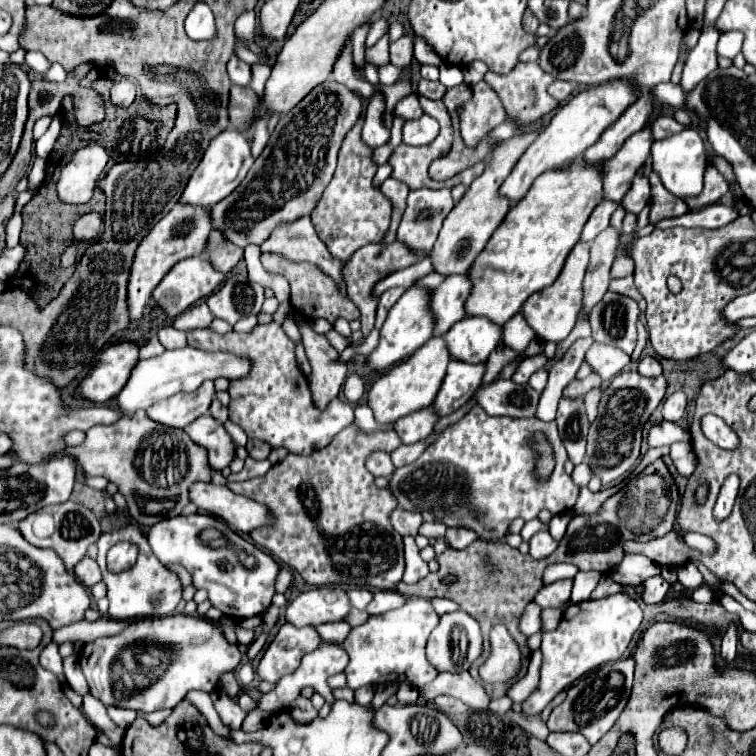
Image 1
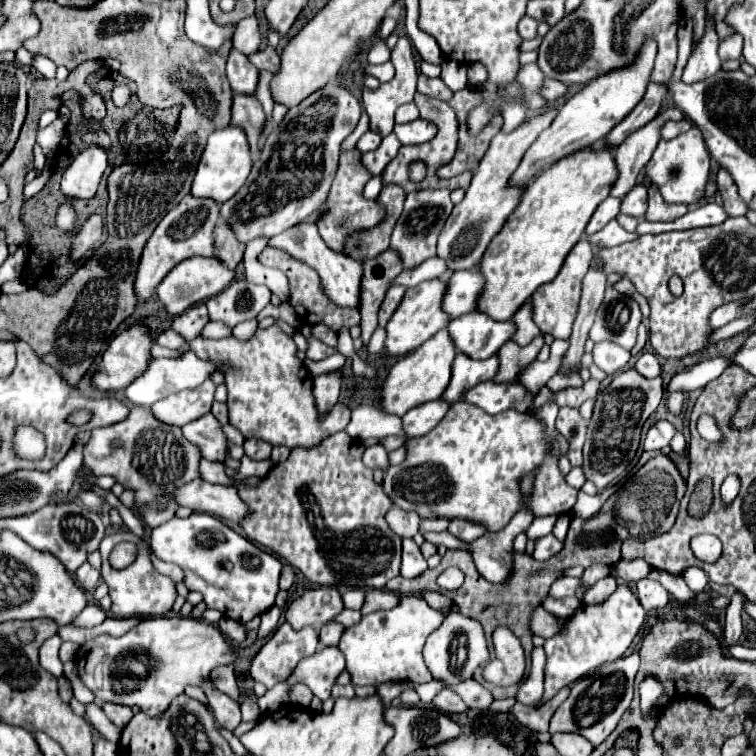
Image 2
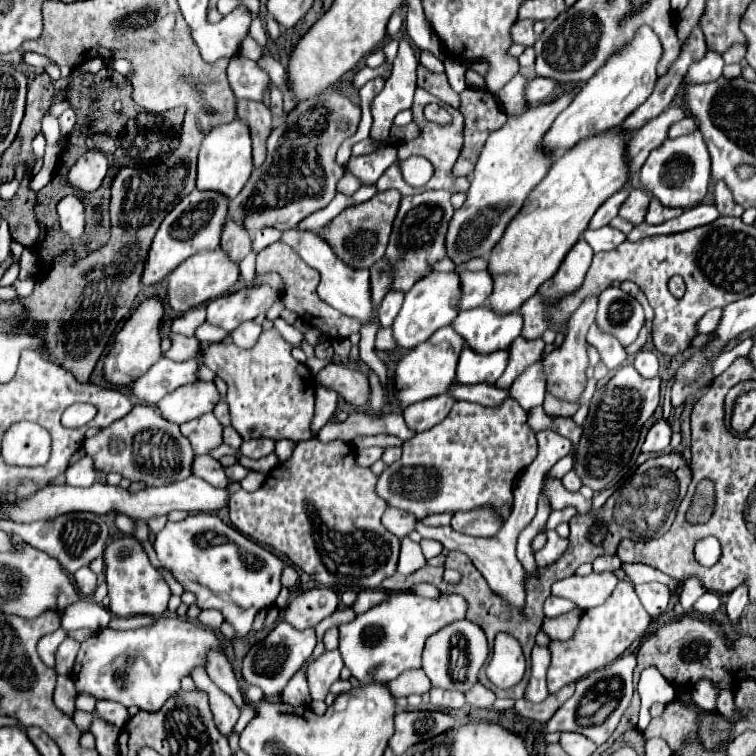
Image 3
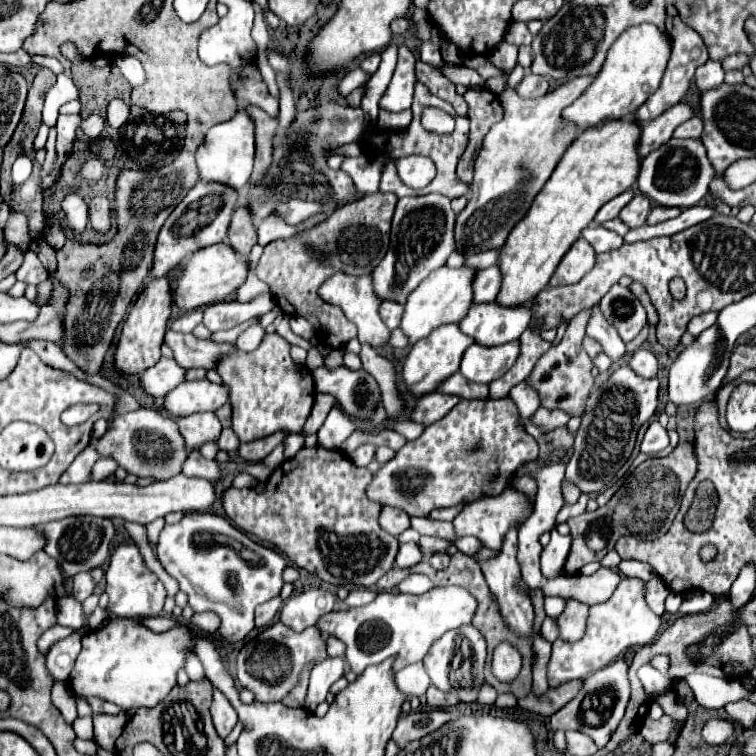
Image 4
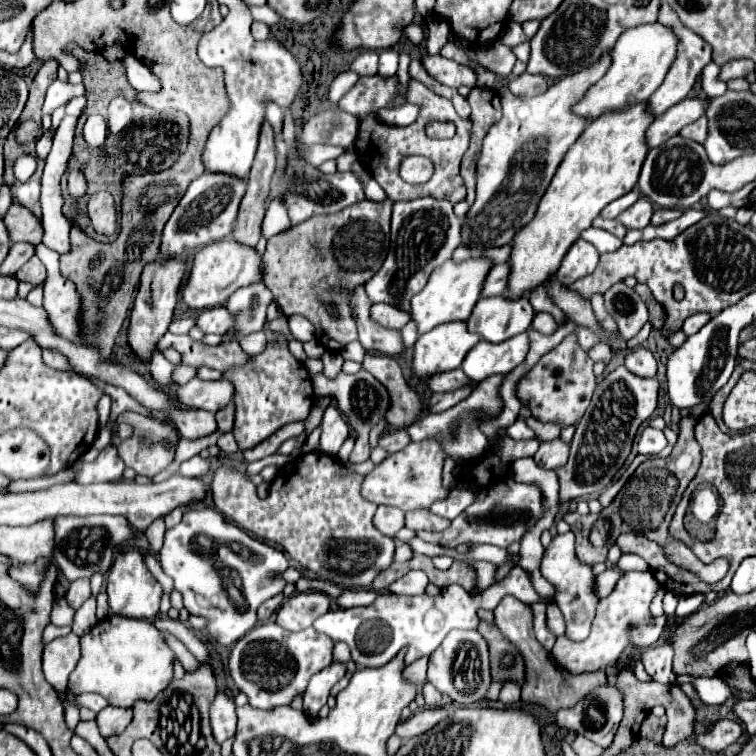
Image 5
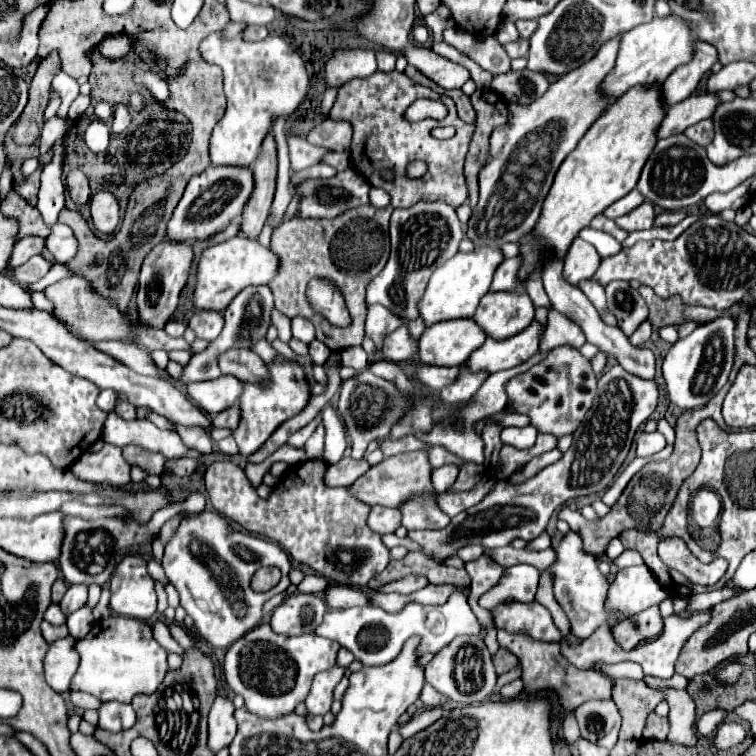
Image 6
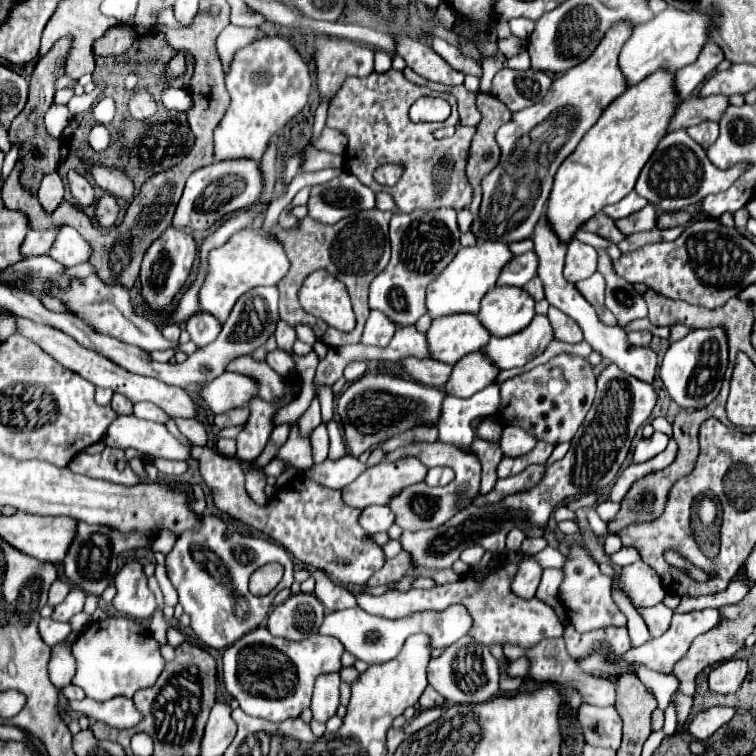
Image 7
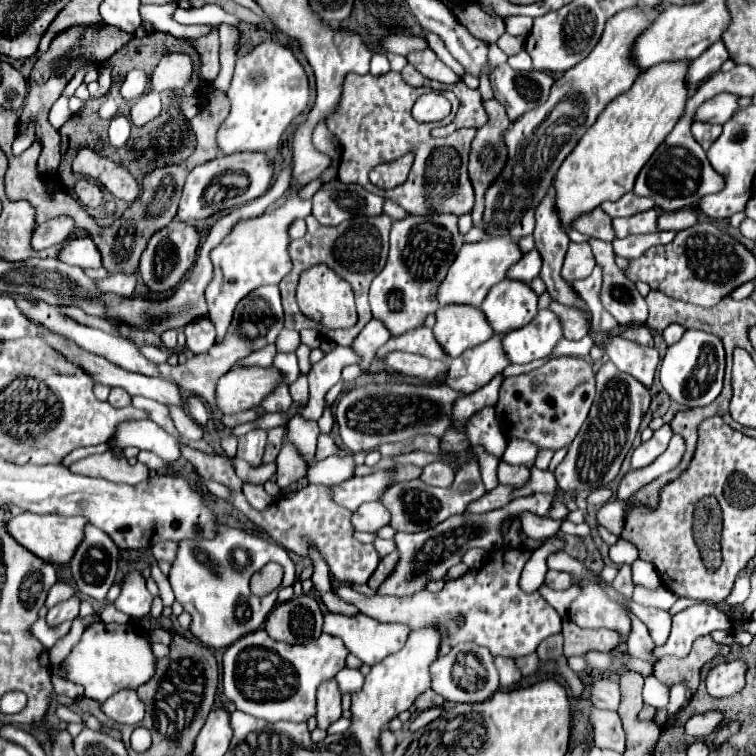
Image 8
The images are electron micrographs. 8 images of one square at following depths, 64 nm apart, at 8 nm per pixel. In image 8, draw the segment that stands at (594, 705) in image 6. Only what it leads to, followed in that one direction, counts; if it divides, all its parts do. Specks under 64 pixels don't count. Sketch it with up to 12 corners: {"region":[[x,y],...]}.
{"region":[[592,708],[594,744],[620,754],[626,732],[612,710]]}

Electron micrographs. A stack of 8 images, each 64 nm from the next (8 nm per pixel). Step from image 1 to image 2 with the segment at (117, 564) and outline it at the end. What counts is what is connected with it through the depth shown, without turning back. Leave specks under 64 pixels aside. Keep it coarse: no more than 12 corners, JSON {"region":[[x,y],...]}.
{"region":[[122,542],[110,554],[114,568],[121,570],[135,560],[135,544]]}

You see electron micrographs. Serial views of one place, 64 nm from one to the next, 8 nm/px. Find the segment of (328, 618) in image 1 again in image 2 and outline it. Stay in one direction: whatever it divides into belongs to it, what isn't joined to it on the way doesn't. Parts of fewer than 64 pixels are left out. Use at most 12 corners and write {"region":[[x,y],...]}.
{"region":[[312,588],[292,600],[294,628],[320,628],[344,608],[336,588]]}

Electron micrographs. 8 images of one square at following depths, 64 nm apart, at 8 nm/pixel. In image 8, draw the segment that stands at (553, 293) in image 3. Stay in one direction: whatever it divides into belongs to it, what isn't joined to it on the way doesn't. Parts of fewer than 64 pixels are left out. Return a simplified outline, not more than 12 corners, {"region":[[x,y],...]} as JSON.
{"region":[[588,242],[570,244],[562,278],[574,282],[590,276],[594,256]]}

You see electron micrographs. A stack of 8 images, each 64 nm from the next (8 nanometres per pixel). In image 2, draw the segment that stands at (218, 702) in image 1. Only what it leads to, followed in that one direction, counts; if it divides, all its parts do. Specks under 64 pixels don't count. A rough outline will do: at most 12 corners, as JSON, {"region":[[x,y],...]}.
{"region":[[210,680],[202,690],[224,730],[240,724],[238,702],[216,690]]}

